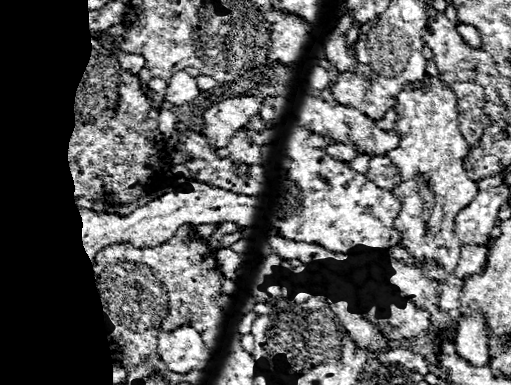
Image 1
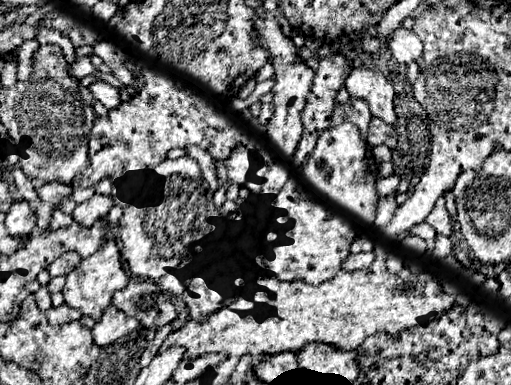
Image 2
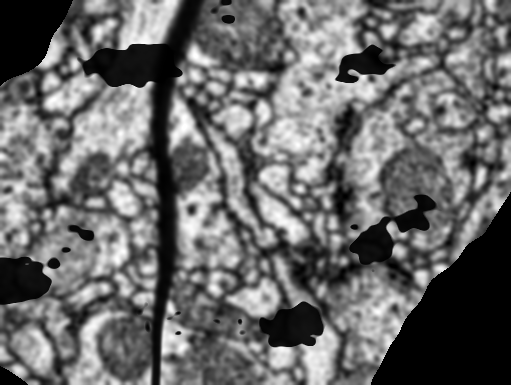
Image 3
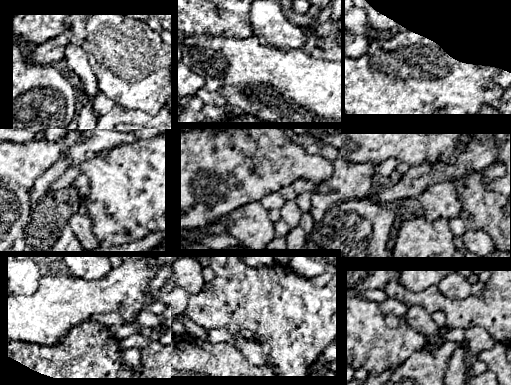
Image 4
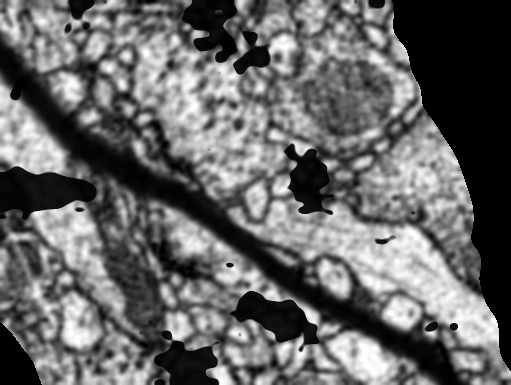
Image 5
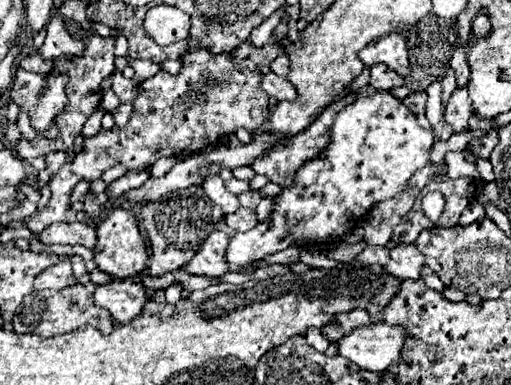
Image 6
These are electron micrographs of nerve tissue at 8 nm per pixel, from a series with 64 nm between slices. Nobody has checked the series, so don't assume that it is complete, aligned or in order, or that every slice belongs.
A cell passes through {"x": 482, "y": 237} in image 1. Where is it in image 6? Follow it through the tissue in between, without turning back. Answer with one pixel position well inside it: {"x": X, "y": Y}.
{"x": 374, "y": 347}

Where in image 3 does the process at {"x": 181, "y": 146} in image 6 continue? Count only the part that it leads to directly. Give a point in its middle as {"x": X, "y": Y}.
{"x": 309, "y": 101}

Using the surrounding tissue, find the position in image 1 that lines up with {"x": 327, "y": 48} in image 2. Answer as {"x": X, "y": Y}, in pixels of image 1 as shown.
{"x": 176, "y": 161}

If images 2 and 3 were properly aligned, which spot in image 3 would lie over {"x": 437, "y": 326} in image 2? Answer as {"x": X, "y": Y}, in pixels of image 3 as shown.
{"x": 33, "y": 184}

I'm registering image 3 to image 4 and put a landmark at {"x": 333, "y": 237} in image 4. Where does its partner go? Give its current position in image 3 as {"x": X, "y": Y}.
{"x": 237, "y": 47}

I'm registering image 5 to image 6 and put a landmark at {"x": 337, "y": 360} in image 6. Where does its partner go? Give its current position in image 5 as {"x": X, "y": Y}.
{"x": 56, "y": 301}

